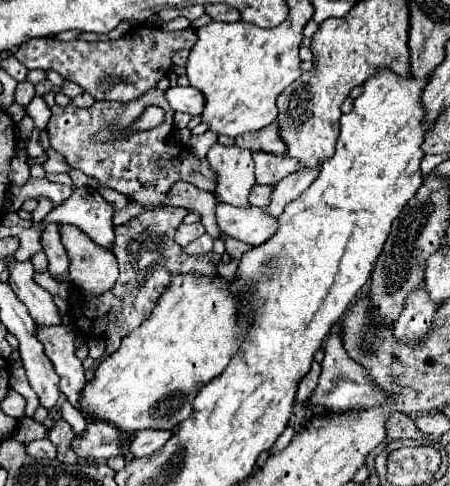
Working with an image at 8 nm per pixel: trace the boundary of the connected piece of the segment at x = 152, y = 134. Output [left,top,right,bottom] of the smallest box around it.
[48,90,216,208]

